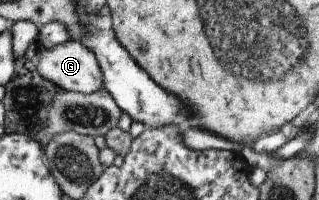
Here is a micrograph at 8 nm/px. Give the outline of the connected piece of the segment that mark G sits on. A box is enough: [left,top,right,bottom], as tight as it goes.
[33,39,104,94]

